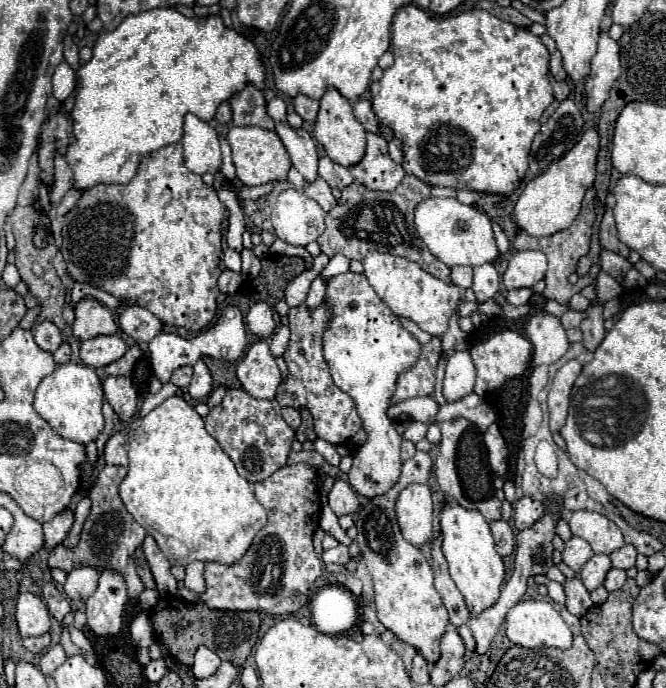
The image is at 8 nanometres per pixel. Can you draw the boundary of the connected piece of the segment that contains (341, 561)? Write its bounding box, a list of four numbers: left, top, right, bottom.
[322,545,350,565]

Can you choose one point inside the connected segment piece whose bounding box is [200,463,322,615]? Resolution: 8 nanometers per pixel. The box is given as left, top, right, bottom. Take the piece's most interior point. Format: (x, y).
(274, 576)

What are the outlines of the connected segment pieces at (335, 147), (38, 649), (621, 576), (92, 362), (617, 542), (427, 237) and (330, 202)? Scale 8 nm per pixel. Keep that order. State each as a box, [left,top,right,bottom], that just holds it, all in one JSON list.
[[314,89,366,167],[24,635,50,653],[604,569,626,593],[80,335,128,367],[570,511,624,555],[414,199,498,267],[304,177,338,213]]

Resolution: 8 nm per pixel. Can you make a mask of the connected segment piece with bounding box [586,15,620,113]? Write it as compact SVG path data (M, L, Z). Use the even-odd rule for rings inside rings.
M606 15L600 23L600 43L592 57L592 71L586 81L586 107L590 113L598 111L608 99L608 91L620 75L620 45L608 35L612 19Z

